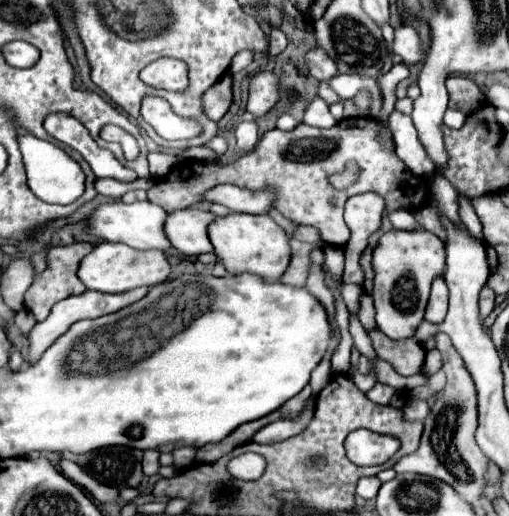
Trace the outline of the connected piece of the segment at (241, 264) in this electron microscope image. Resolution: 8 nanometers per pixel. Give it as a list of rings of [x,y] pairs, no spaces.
[[[231,213],[227,217],[217,217],[215,223],[211,223],[209,227],[209,239],[215,247],[219,261],[233,275],[255,273],[263,279],[279,281],[291,261],[289,237],[269,215]]]

